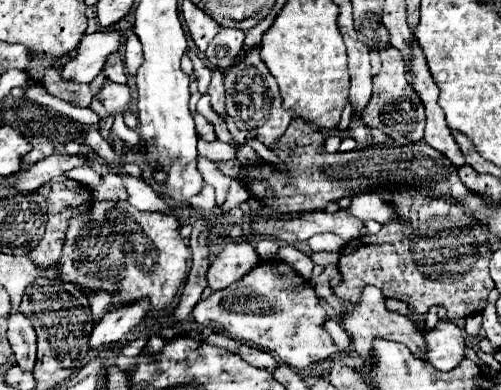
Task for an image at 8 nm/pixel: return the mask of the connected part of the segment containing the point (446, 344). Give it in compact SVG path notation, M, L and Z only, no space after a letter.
M439 320L433 330L425 322L415 322L425 338L425 358L437 370L453 370L463 360L465 338L463 330L451 320Z

